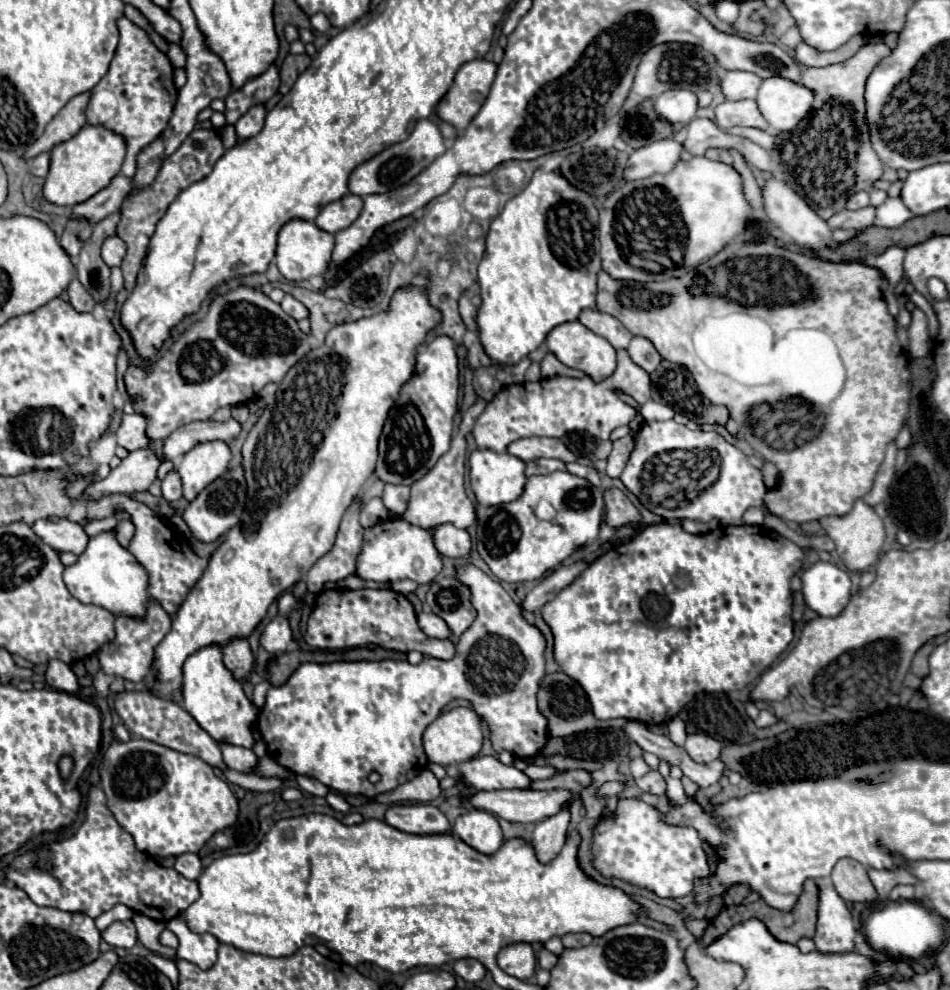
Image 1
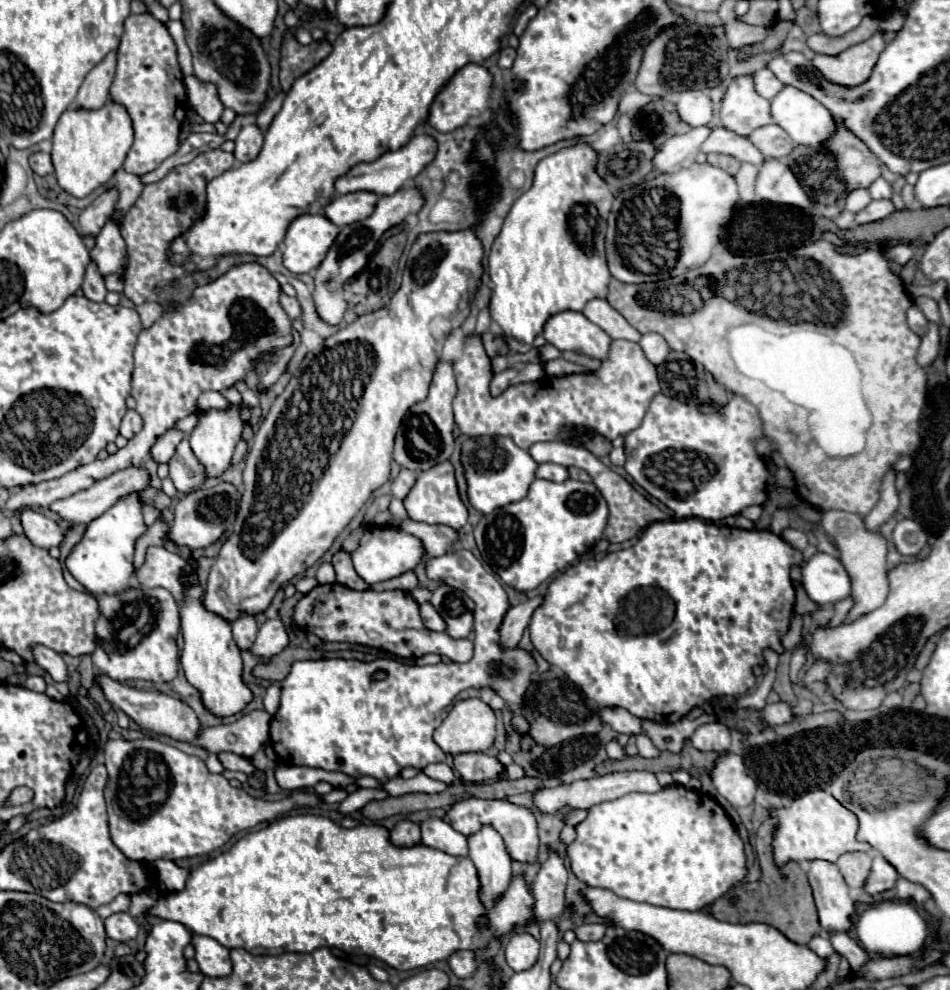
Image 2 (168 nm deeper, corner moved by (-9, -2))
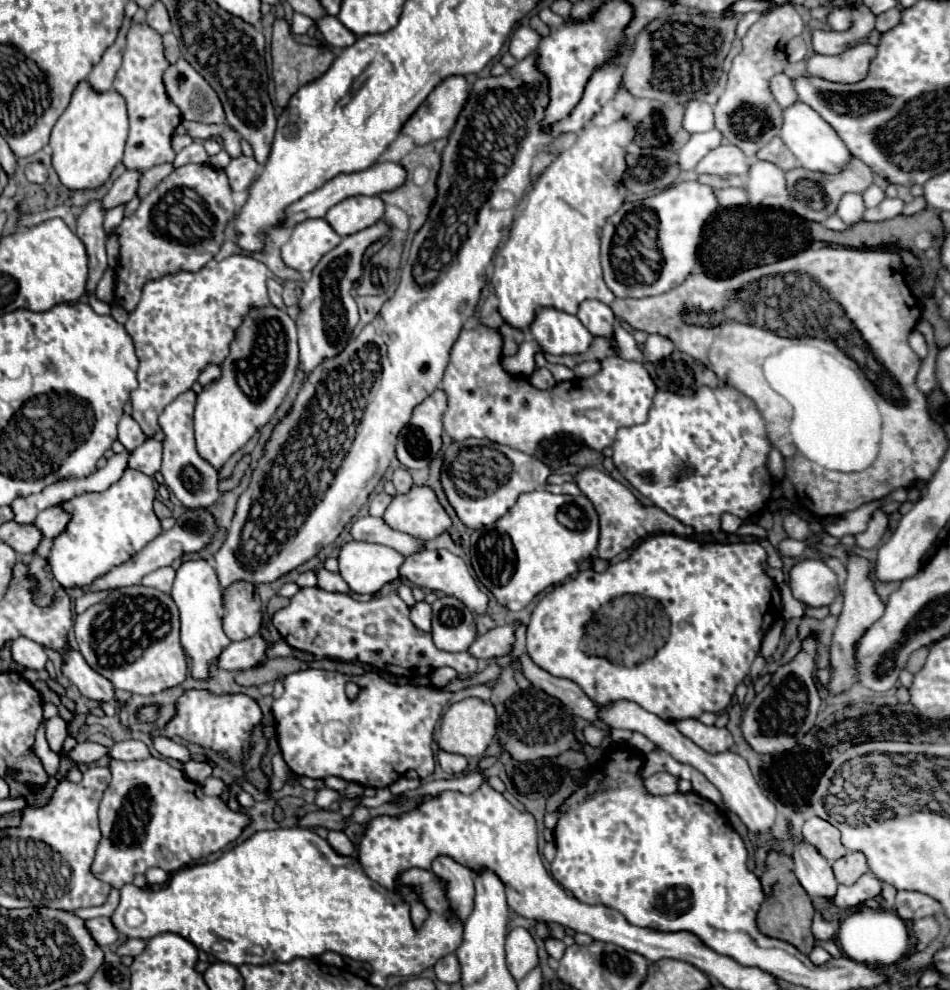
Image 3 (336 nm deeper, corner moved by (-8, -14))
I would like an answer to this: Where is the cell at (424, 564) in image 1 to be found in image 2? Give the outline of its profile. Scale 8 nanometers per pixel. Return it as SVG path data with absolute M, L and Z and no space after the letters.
M372 526L366 528L356 550L350 554L352 556L352 564L356 574L366 582L366 584L374 584L374 582L384 582L390 580L394 576L400 576L408 570L412 570L424 556L424 546L418 538L394 530L394 528L380 528L380 526Z

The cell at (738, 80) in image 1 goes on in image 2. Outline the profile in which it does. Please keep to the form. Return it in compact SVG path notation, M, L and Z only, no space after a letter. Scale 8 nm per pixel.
M768 68L754 72L754 84L756 84L756 92L768 100L772 100L784 88L784 84Z

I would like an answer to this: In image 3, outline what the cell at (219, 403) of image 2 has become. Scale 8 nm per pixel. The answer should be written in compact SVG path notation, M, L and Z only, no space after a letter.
M189 390L185 394L181 394L173 404L169 404L159 418L161 430L165 432L161 474L165 478L165 486L181 500L183 506L187 506L187 508L207 508L207 506L211 506L219 500L221 490L219 490L217 470L211 464L203 462L203 458L199 458L199 454L197 454L193 428L195 400L197 400L195 392Z

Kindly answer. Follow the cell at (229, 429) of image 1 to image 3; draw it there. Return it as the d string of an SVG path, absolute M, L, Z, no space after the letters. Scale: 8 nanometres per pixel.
M145 440L143 446L131 452L129 468L135 468L147 476L155 476L161 470L163 462L163 444L157 440Z

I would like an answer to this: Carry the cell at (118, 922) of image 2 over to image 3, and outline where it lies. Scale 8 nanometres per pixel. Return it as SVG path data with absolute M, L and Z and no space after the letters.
M93 918L93 920L87 920L87 928L91 930L91 936L95 938L95 942L99 946L115 944L121 938L117 928L113 926L111 918Z

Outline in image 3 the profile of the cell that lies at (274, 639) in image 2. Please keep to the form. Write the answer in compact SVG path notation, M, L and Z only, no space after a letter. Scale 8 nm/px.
M255 634L243 642L231 642L231 646L219 656L217 666L225 670L249 670L267 658L271 646L273 644L267 642L261 634Z

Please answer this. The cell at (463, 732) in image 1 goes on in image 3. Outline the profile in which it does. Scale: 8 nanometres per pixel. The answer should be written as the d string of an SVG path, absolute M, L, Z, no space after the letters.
M465 698L457 704L451 704L451 708L443 714L437 744L445 752L461 754L467 758L471 758L471 756L481 758L495 738L495 722L497 722L495 708L489 702L483 702L479 698Z

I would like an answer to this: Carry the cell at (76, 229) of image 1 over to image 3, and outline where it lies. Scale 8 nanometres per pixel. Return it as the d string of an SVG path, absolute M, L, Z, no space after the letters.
M125 170L123 176L119 176L111 190L105 194L105 198L101 200L103 208L105 210L111 210L115 206L123 206L127 204L133 196L135 196L135 186L137 186L137 180L139 180L141 174L135 174L135 170Z

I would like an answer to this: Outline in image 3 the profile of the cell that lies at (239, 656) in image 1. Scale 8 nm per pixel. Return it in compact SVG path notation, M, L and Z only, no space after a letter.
M235 582L223 592L225 616L223 630L229 640L241 642L259 632L261 626L261 600L255 586L247 582Z

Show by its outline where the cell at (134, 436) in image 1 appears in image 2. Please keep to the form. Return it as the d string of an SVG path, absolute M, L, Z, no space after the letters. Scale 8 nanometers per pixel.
M128 410L122 418L122 426L120 426L120 434L124 438L132 438L134 434L138 434L142 430L142 418L136 410Z

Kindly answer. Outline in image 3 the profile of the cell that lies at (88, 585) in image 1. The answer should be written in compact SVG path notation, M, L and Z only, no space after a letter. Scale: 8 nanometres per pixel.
M127 470L127 474L105 492L81 494L79 498L65 502L63 508L71 512L73 518L67 530L53 540L53 550L47 558L55 580L67 590L87 588L115 566L131 560L161 534L159 518L153 512L153 500L153 478L139 474L137 470Z

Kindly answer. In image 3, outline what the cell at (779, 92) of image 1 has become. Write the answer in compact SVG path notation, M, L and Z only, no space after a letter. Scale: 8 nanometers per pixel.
M795 102L783 110L783 124L777 136L793 152L793 156L797 158L797 164L807 170L835 174L835 170L841 170L841 166L847 164L851 158L851 152L847 150L843 140L837 136L837 132L815 110L811 110L811 106L803 102Z

